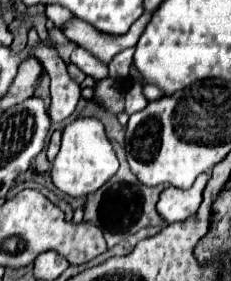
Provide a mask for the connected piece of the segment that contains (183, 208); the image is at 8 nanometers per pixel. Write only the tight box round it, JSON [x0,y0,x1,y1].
[157,174,209,222]

